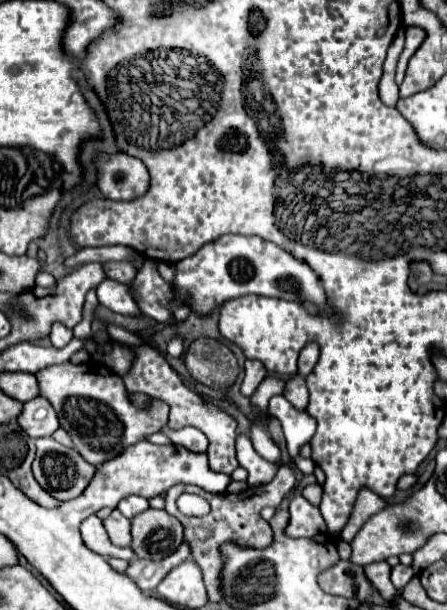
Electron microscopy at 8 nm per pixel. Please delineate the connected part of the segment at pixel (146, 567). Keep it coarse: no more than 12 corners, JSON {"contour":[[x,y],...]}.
{"contour":[[184,542],[164,560],[130,560],[126,576],[142,590],[162,578],[190,558]]}

